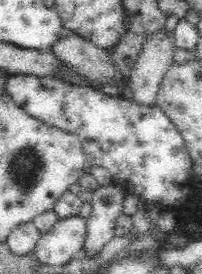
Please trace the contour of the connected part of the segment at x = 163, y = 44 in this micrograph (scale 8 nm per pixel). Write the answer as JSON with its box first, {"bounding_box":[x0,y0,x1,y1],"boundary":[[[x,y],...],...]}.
{"bounding_box":[126,27,175,105],"boundary":[[[164,27],[145,39],[126,85],[127,95],[135,99],[135,103],[152,105],[156,102],[163,76],[174,64],[175,47],[174,32],[167,33]]]}

